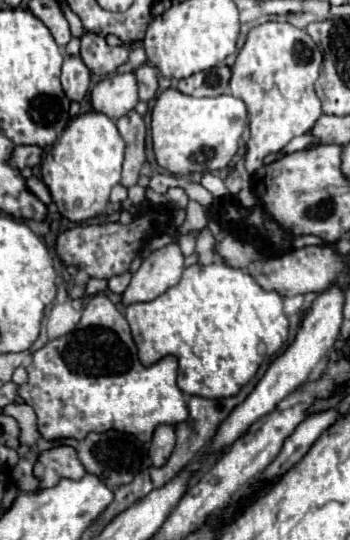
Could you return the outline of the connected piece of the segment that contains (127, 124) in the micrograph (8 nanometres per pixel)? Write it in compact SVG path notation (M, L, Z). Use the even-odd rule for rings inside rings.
M132 110L128 114L128 120L118 120L116 126L118 126L118 132L120 132L124 144L126 144L126 156L124 156L120 184L124 188L132 188L138 182L142 164L146 162L146 150L144 150L146 126L144 126L142 116L136 110Z

